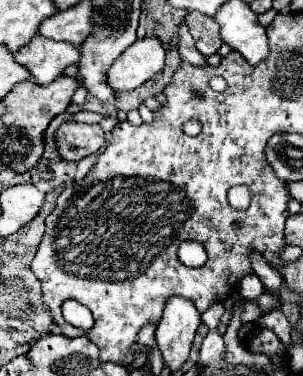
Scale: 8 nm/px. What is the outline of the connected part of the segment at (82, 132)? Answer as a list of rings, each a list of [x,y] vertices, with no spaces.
[[[63,123],[55,133],[57,153],[65,161],[81,161],[83,157],[99,151],[105,143],[105,131],[101,125]]]

